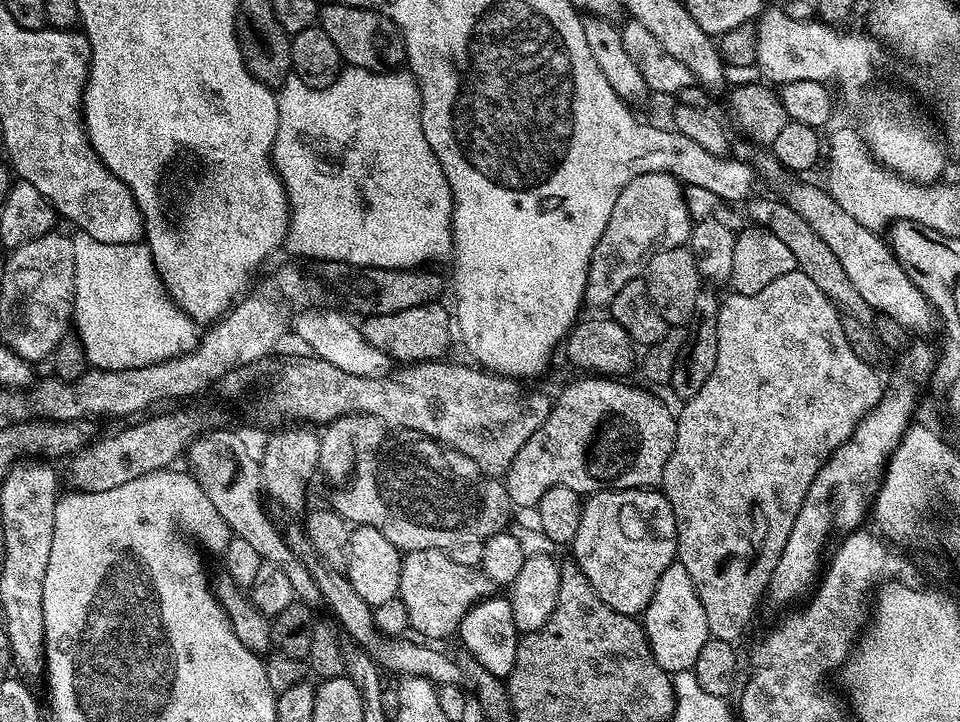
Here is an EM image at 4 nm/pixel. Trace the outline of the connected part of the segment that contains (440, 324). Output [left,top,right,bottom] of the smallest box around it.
[360,302,454,366]

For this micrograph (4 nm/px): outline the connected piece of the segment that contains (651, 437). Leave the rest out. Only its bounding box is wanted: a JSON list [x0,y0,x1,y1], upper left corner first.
[503,374,676,509]

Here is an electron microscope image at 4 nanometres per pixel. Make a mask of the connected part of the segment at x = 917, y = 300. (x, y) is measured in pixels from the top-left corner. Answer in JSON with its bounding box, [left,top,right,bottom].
[786,184,934,333]

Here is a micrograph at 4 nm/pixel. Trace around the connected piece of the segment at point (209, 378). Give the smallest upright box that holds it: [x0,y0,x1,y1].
[31,268,312,422]

